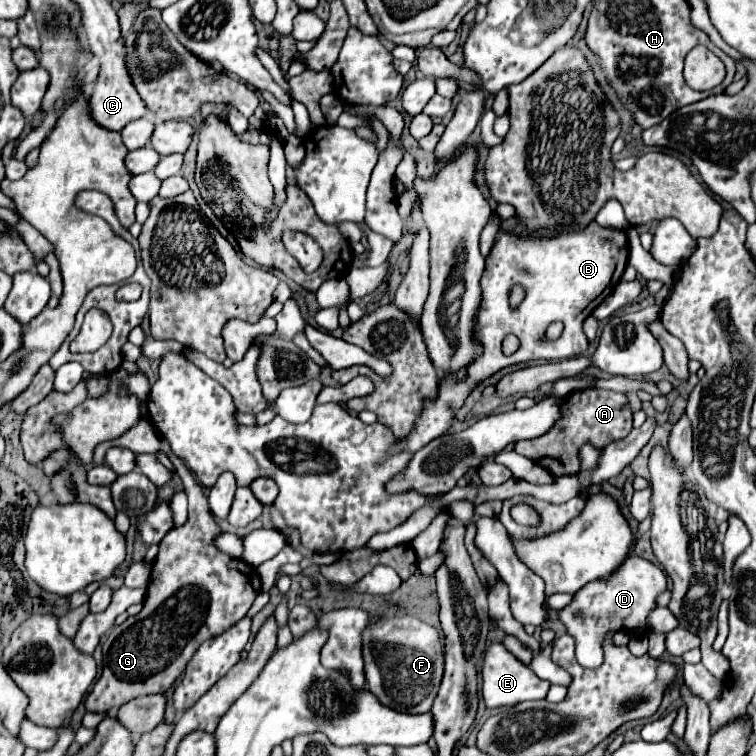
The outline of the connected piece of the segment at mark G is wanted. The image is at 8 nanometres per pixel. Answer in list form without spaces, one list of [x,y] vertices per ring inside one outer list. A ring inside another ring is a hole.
[[[139,420],[123,436],[109,442],[109,446],[129,448],[135,454],[165,452],[169,456],[169,460],[175,464],[177,474],[185,486],[187,496],[189,496],[189,518],[183,526],[175,528],[171,534],[167,534],[161,540],[159,554],[153,562],[151,582],[147,588],[147,598],[145,598],[143,610],[137,616],[129,616],[121,626],[115,626],[103,644],[103,674],[95,682],[93,690],[89,692],[89,696],[85,700],[87,712],[97,712],[97,714],[107,712],[107,710],[117,710],[125,702],[129,702],[137,696],[143,696],[143,694],[167,692],[175,684],[175,680],[183,674],[187,662],[193,658],[197,648],[205,640],[211,640],[211,638],[223,634],[227,628],[231,628],[235,622],[239,622],[247,614],[247,610],[251,608],[257,592],[261,590],[261,578],[255,570],[251,570],[251,566],[247,562],[231,558],[215,546],[215,538],[219,536],[221,528],[213,520],[213,514],[211,514],[209,504],[207,504],[207,496],[203,494],[203,486],[199,482],[195,482],[195,476],[171,452],[169,442],[147,420]]]

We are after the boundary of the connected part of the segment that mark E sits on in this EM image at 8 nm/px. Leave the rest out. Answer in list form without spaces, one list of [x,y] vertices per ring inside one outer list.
[[[491,644],[487,648],[485,658],[483,658],[483,666],[481,666],[481,678],[483,678],[481,694],[483,694],[487,708],[515,706],[525,700],[541,700],[541,698],[545,698],[545,694],[551,686],[549,682],[537,678],[537,674],[529,666],[525,666],[515,656],[511,656],[511,652],[507,652],[507,648],[503,644]]]

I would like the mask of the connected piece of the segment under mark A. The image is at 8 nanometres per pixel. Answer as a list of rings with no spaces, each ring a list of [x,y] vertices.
[[[573,392],[567,400],[567,416],[551,428],[551,432],[543,434],[535,440],[521,440],[513,448],[517,454],[537,462],[553,476],[571,476],[579,472],[581,458],[579,448],[583,444],[591,444],[595,448],[605,448],[613,440],[625,438],[633,428],[631,408],[627,406],[627,396],[621,392]]]

